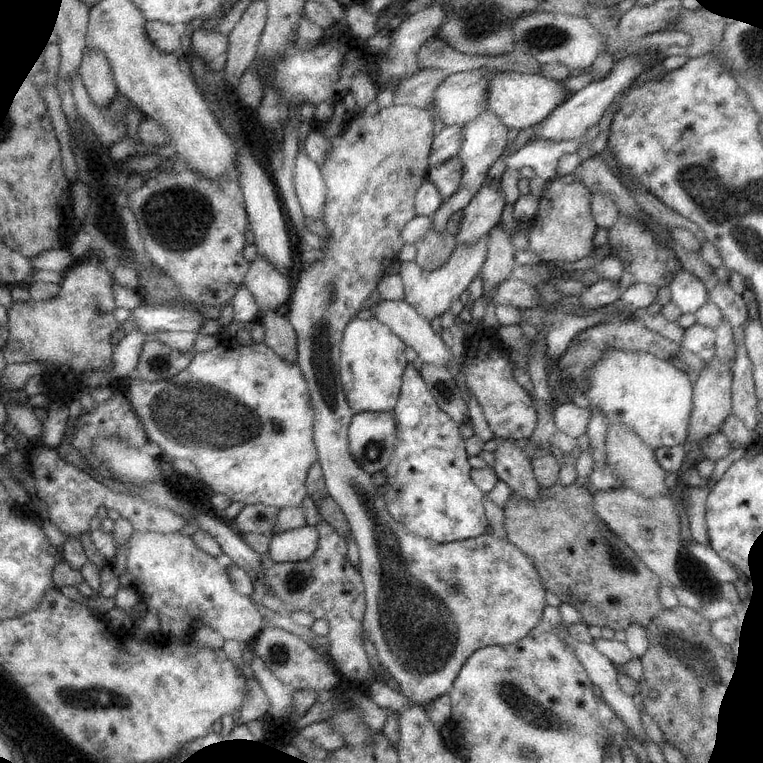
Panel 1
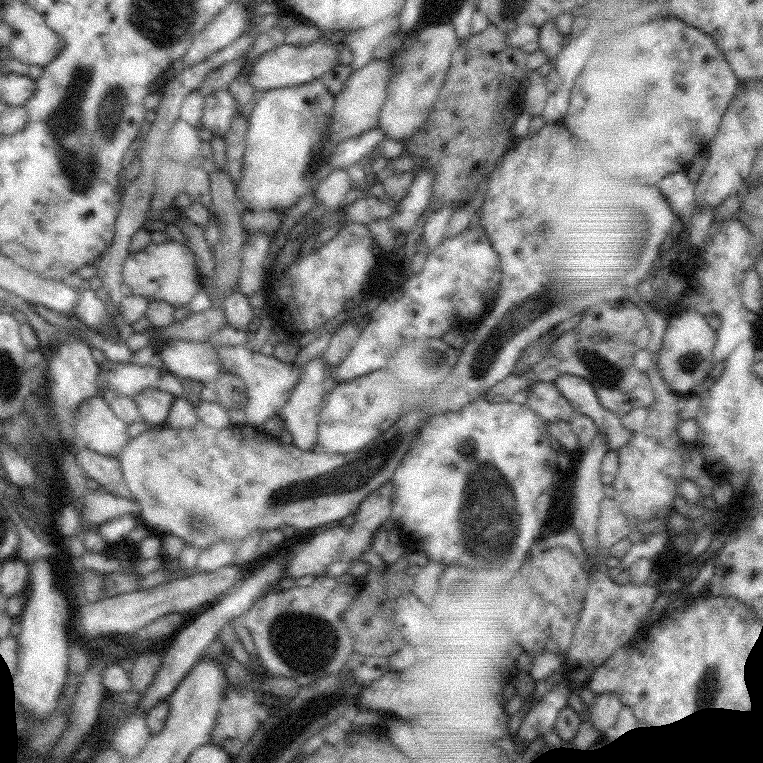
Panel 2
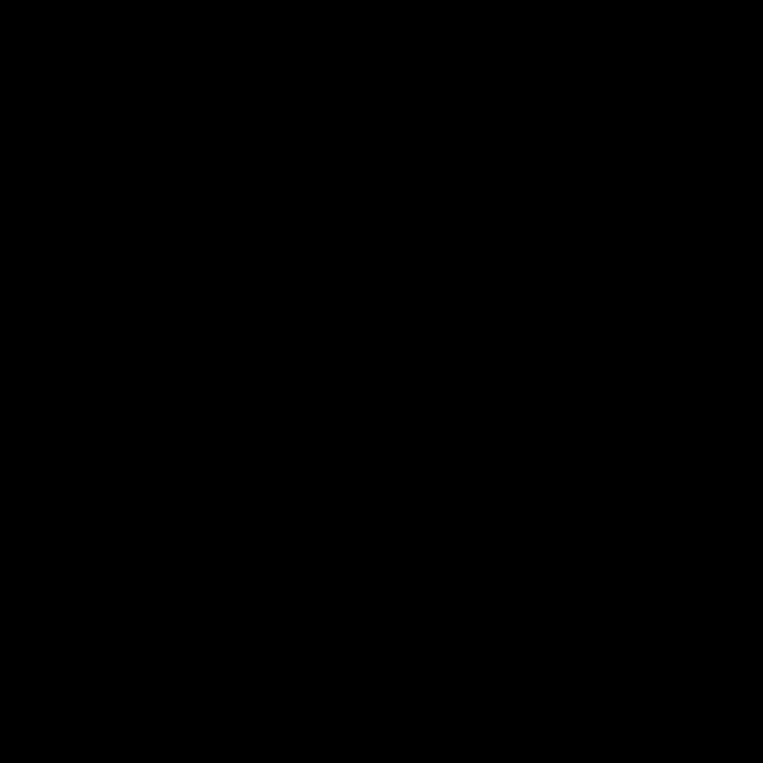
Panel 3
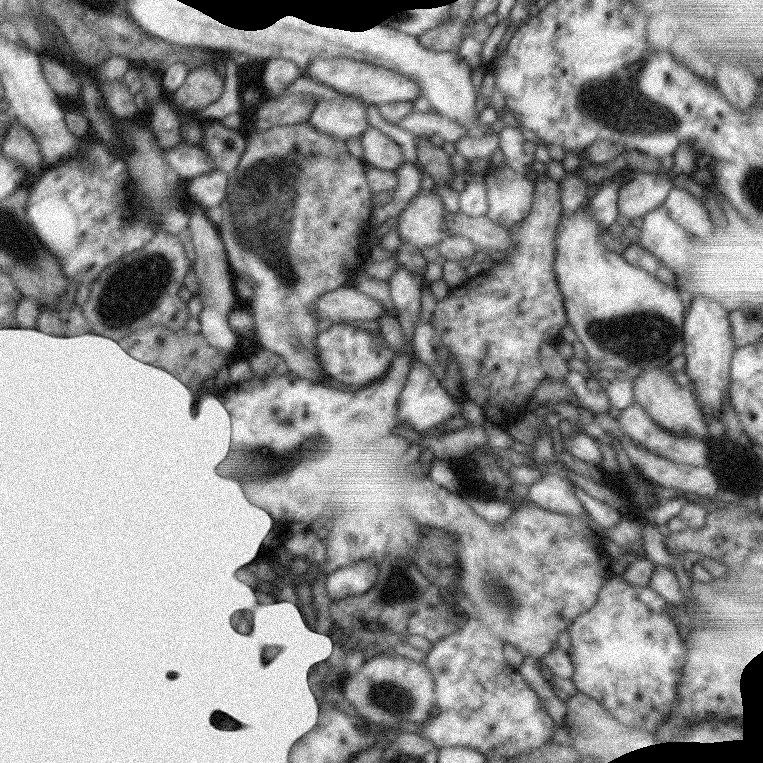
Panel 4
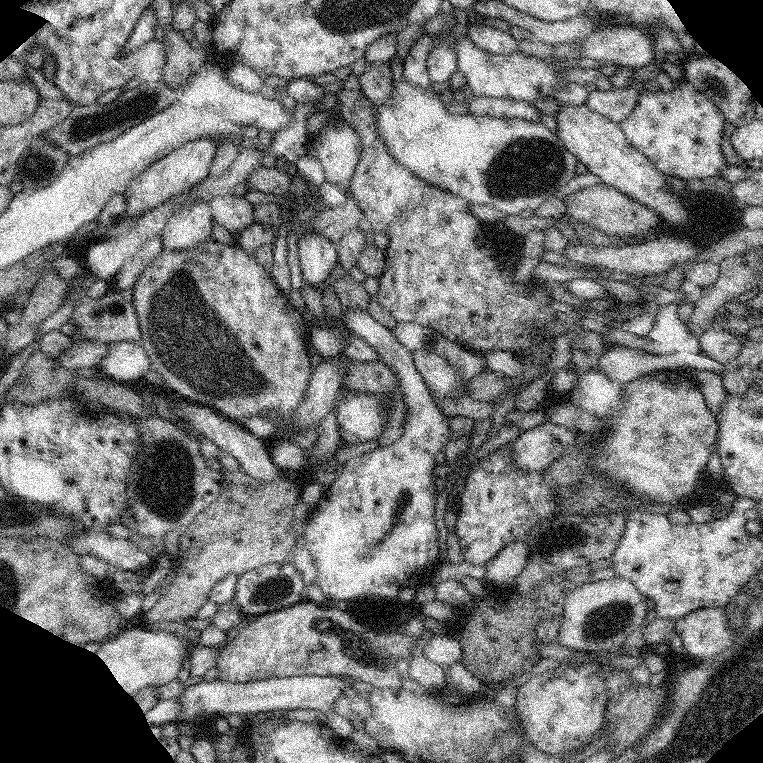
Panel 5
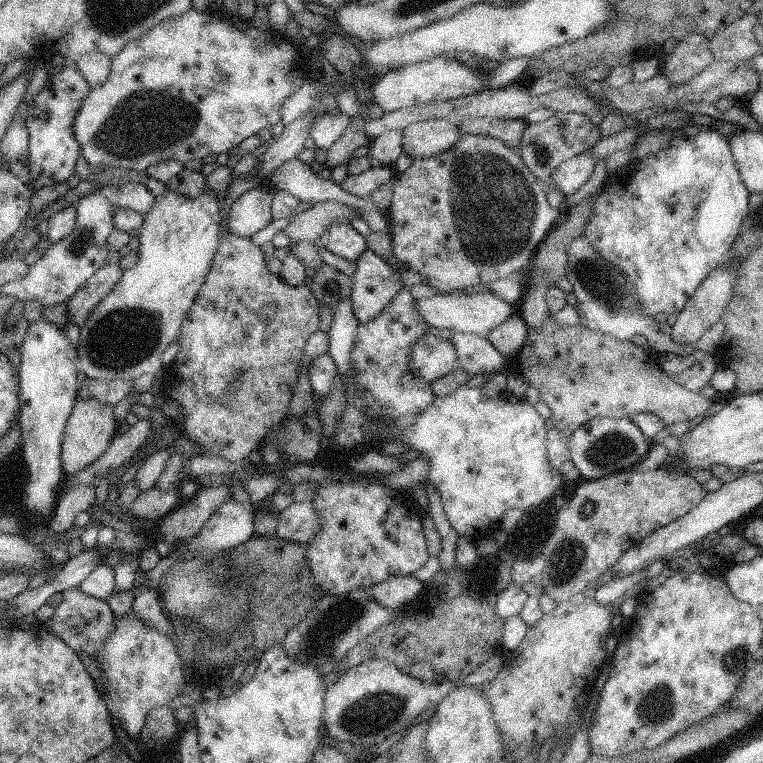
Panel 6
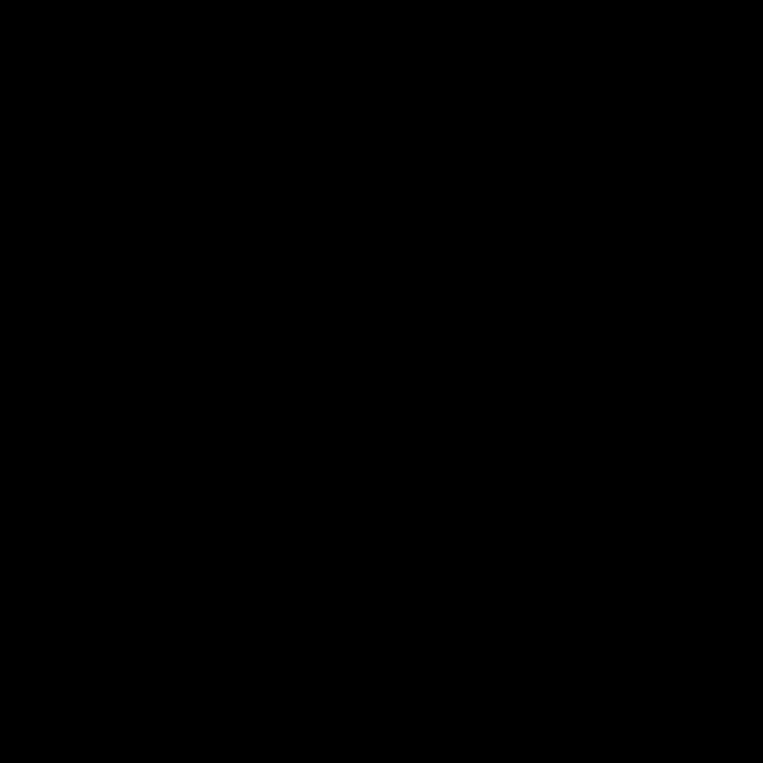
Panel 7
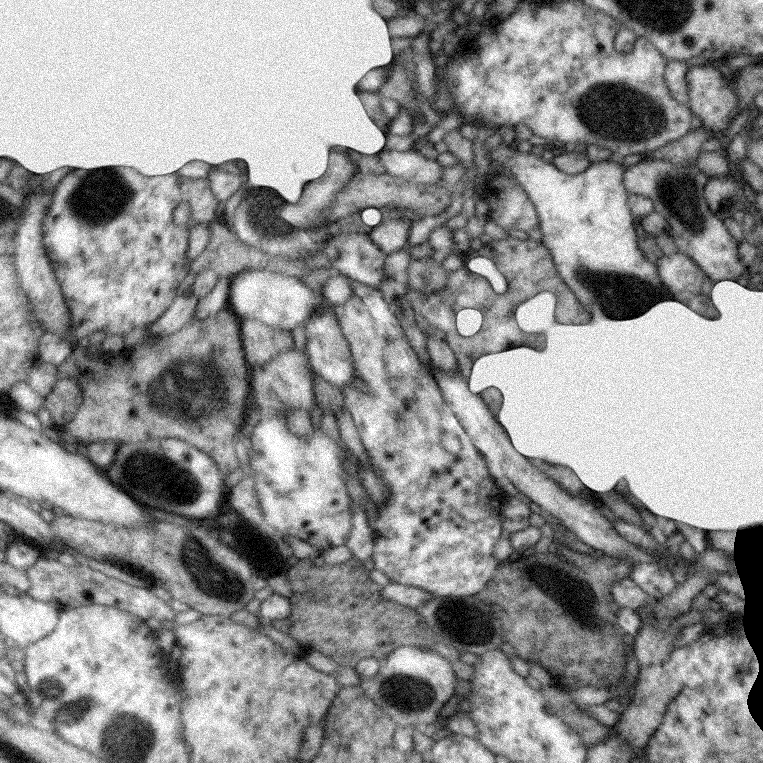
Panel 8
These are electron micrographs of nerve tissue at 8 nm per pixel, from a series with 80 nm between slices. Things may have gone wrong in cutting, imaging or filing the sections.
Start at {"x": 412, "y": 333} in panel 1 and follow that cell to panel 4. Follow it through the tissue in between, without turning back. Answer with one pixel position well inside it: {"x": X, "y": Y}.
{"x": 345, "y": 305}

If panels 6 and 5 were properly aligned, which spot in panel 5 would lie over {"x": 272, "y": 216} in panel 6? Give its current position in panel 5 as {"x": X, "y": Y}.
{"x": 327, "y": 173}

